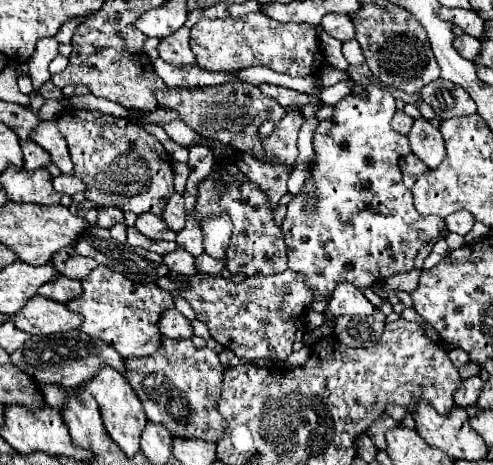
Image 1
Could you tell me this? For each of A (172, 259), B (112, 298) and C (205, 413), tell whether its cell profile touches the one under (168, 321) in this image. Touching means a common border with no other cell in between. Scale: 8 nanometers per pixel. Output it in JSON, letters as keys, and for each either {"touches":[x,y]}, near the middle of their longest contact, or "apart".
{"A":"apart","B":{"touches":[159,318]},"C":{"touches":[175,338]}}

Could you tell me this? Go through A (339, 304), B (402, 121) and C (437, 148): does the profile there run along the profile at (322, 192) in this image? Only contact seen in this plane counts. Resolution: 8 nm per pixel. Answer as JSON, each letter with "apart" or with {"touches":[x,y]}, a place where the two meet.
{"A":{"touches":[343,282]},"B":{"touches":[392,127]},"C":{"touches":[408,144]}}

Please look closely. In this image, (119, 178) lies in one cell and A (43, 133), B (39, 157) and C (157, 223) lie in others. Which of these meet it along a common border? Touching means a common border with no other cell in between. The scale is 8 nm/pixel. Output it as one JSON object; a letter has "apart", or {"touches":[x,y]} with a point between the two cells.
{"A":{"touches":[66,144]},"B":"apart","C":{"touches":[149,213]}}

